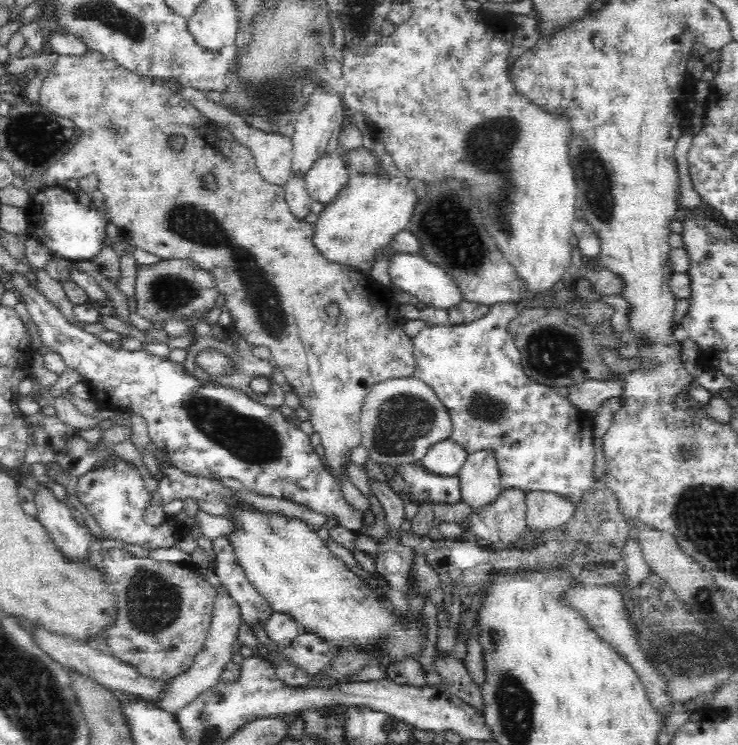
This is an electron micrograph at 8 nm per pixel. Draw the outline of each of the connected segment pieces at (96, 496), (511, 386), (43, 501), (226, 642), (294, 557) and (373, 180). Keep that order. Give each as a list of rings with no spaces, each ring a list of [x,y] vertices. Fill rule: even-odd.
[[[112,459],[79,478],[78,499],[98,523],[102,538],[122,540],[128,544],[138,545],[147,551],[172,548],[177,539],[174,536],[176,527],[171,519],[161,527],[152,527],[142,519],[142,510],[151,496],[154,495],[146,490],[144,479],[139,471],[126,461],[118,463]]]
[[[514,303],[497,304],[491,306],[488,314],[469,323],[426,325],[413,338],[416,359],[413,376],[431,386],[448,407],[454,442],[461,444],[468,453],[482,448],[494,450],[503,490],[554,494],[576,506],[596,481],[593,422],[588,413],[574,408],[553,387],[528,378],[508,330],[509,322],[517,313]]]
[[[39,485],[36,493],[32,494],[38,510],[35,518],[70,559],[88,560],[88,548],[92,540],[89,528],[77,524],[71,514],[72,506],[58,500],[49,487]]]
[[[222,584],[216,587],[215,593],[216,596],[213,596],[212,602],[211,622],[202,650],[195,656],[194,662],[186,672],[169,681],[169,689],[159,704],[160,708],[170,713],[174,714],[184,704],[194,700],[202,691],[212,688],[217,682],[221,682],[221,674],[231,661],[232,646],[238,639],[240,623],[242,622],[240,605]]]
[[[239,490],[231,491],[228,497],[225,497],[225,506],[227,506],[227,512],[223,515],[225,520],[229,521],[229,532],[226,536],[230,547],[232,548],[234,557],[238,562],[239,568],[246,573],[247,579],[258,589],[258,592],[274,607],[275,612],[287,612],[292,616],[296,617],[296,621],[305,628],[305,631],[312,631],[322,637],[339,644],[340,646],[346,648],[346,646],[352,646],[352,644],[364,644],[364,642],[372,642],[372,640],[380,637],[381,635],[388,635],[387,639],[387,652],[390,654],[390,661],[393,660],[404,660],[404,658],[412,659],[416,653],[422,650],[422,644],[424,639],[420,638],[420,632],[416,628],[411,616],[408,614],[407,617],[411,620],[408,628],[400,625],[400,620],[397,615],[391,612],[391,608],[384,608],[384,603],[380,603],[374,593],[368,589],[368,585],[361,581],[361,578],[350,571],[342,561],[339,561],[332,552],[328,549],[326,542],[320,539],[316,531],[314,531],[310,526],[307,526],[304,522],[300,521],[298,518],[292,518],[289,515],[284,515],[280,513],[274,513],[274,511],[264,511],[250,505],[250,503],[240,502],[238,499]]]
[[[368,134],[364,136],[364,146],[374,150],[374,153],[383,161],[387,172],[393,179],[388,177],[374,177],[372,174],[360,173],[360,178],[349,180],[348,184],[340,190],[330,202],[324,204],[324,209],[317,214],[317,221],[313,225],[312,243],[318,249],[322,257],[338,265],[347,266],[349,269],[358,271],[364,275],[370,275],[372,267],[376,265],[376,258],[380,256],[382,250],[386,250],[394,240],[395,234],[408,228],[415,205],[417,204],[416,193],[414,193],[412,183],[398,172],[394,166],[392,158],[385,152],[384,144],[370,138]]]

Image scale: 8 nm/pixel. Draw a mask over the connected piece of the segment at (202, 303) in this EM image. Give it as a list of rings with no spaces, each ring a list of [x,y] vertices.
[[[162,259],[151,265],[137,265],[137,314],[161,322],[170,316],[190,316],[194,319],[208,314],[215,306],[219,291],[209,271],[190,259]]]

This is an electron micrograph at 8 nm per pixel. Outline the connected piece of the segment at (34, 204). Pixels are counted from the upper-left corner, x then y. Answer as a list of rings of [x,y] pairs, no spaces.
[[[63,184],[48,186],[31,196],[31,200],[24,207],[27,218],[27,229],[32,239],[45,246],[50,253],[66,260],[81,261],[96,258],[105,246],[106,226],[109,212],[100,210],[94,201],[82,204],[72,191]]]

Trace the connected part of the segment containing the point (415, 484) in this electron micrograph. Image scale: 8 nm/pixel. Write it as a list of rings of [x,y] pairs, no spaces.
[[[422,463],[396,468],[397,475],[389,485],[394,492],[402,495],[408,491],[412,498],[404,499],[411,502],[432,501],[455,504],[462,501],[462,485],[459,476],[436,476],[428,473]]]

